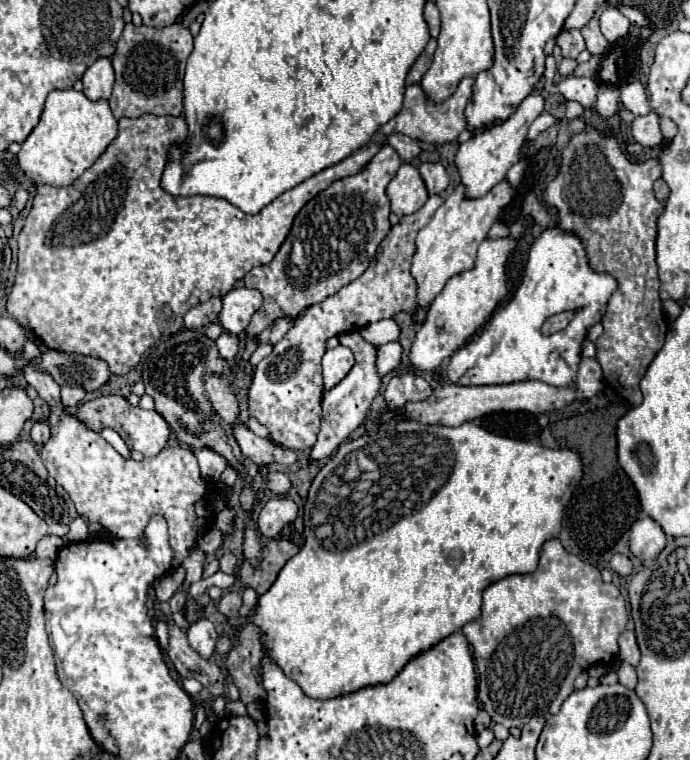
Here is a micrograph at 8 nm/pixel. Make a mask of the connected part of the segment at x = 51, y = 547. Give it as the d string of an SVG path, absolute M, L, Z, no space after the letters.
M47 536L37 544L37 558L57 558L57 552L63 548L63 540L59 536Z

